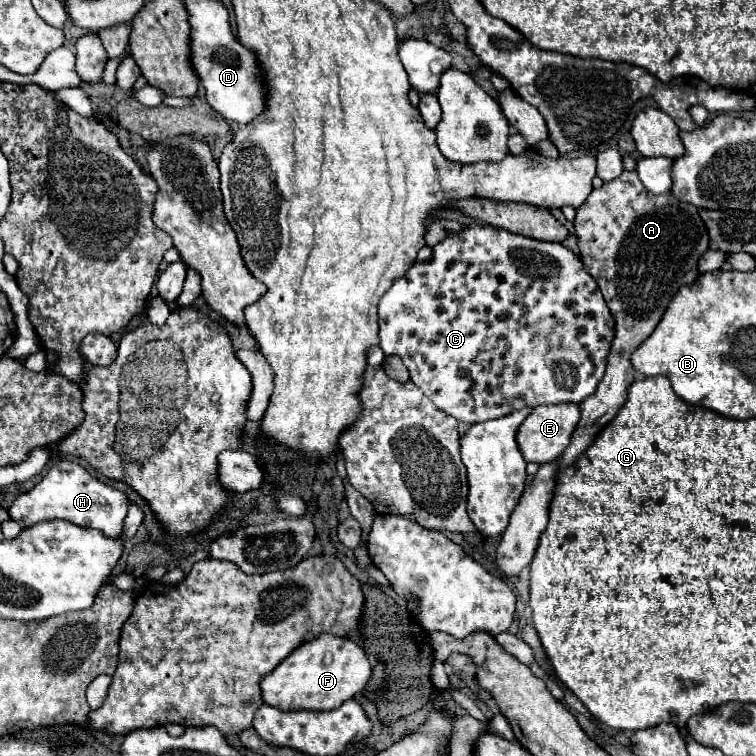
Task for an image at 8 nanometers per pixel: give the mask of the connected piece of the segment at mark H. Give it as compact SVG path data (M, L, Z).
M52 457L46 473L42 479L26 493L18 495L8 509L10 519L18 521L22 529L32 527L40 521L50 519L64 519L80 527L94 527L104 531L108 537L118 537L124 527L124 517L128 513L130 501L128 497L118 491L116 487L110 487L102 483L100 479L92 477L82 465L76 461L70 461L66 457Z

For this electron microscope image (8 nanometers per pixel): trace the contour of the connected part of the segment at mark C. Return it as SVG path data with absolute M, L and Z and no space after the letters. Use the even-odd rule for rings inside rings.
M468 225L460 235L448 237L442 243L432 247L432 257L424 263L414 263L410 271L398 279L392 289L380 299L378 305L380 315L380 347L386 355L398 355L404 365L410 371L412 383L416 383L430 399L432 403L442 409L444 413L456 417L462 423L474 425L490 419L500 419L510 415L516 409L522 407L536 407L536 405L556 405L556 403L582 403L586 397L590 397L600 379L606 371L608 353L614 341L614 317L596 285L592 275L584 269L578 255L574 255L570 249L566 249L562 243L546 243L536 241L524 235L516 235L504 229L496 229L492 225Z

